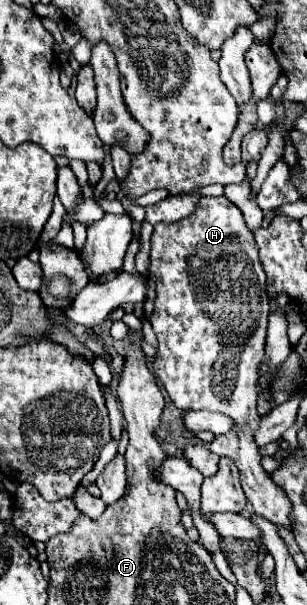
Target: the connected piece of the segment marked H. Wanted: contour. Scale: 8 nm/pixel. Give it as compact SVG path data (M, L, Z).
M201 196L193 214L173 224L157 224L151 236L151 264L147 272L145 318L157 334L157 358L153 362L155 376L167 390L173 404L181 410L213 410L233 418L229 434L215 436L211 450L235 462L241 474L241 486L253 510L273 524L291 530L289 496L269 478L261 466L261 448L253 442L253 434L261 422L257 414L257 378L263 360L265 326L269 316L269 296L265 290L265 272L257 254L253 232L243 222L241 210L223 196Z

